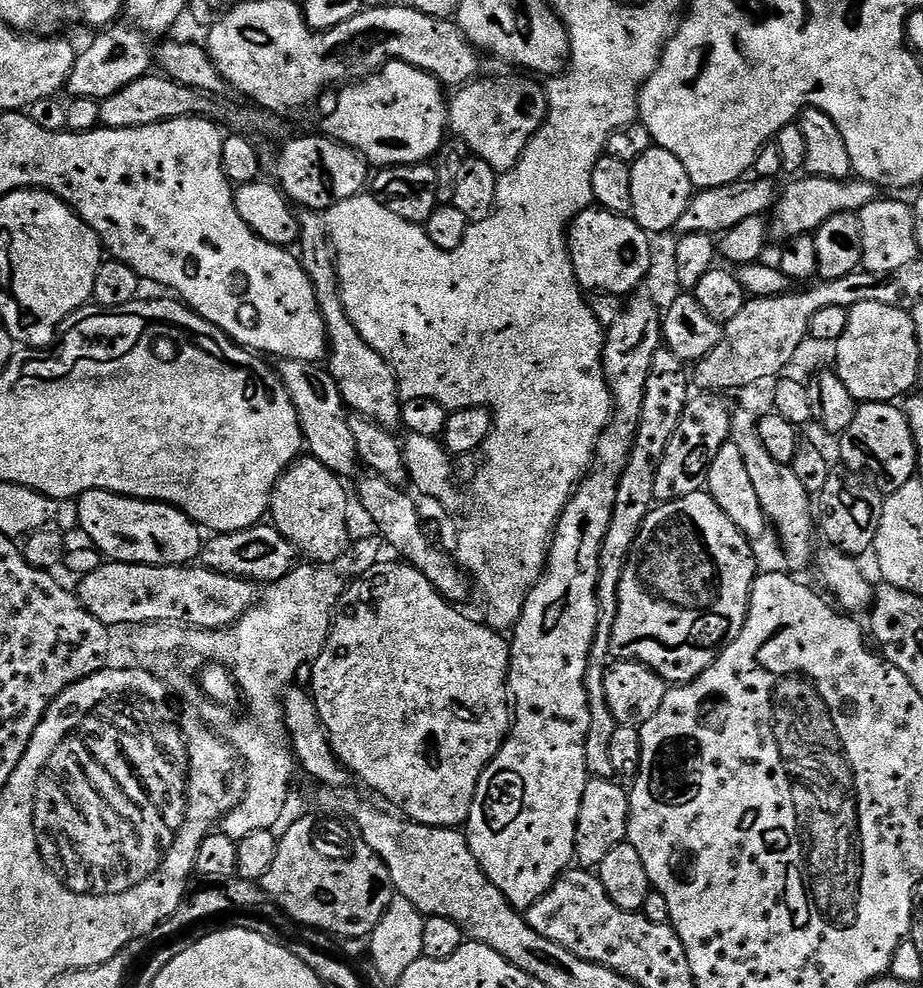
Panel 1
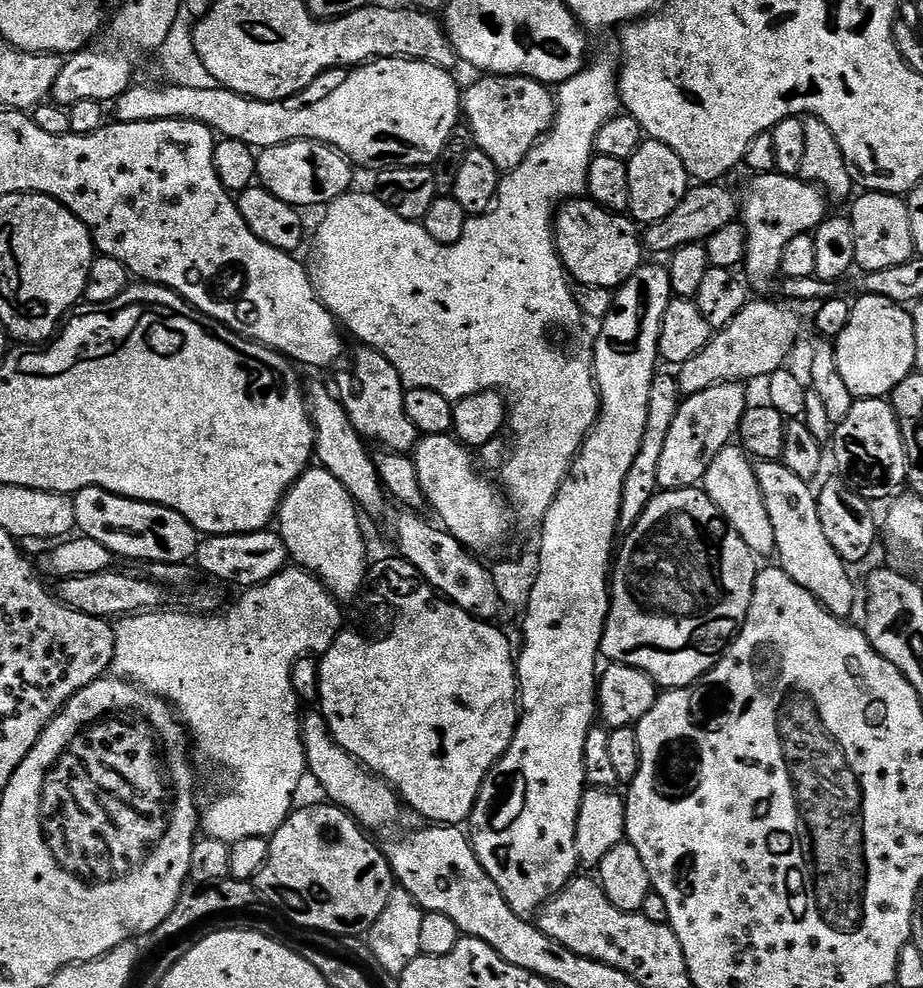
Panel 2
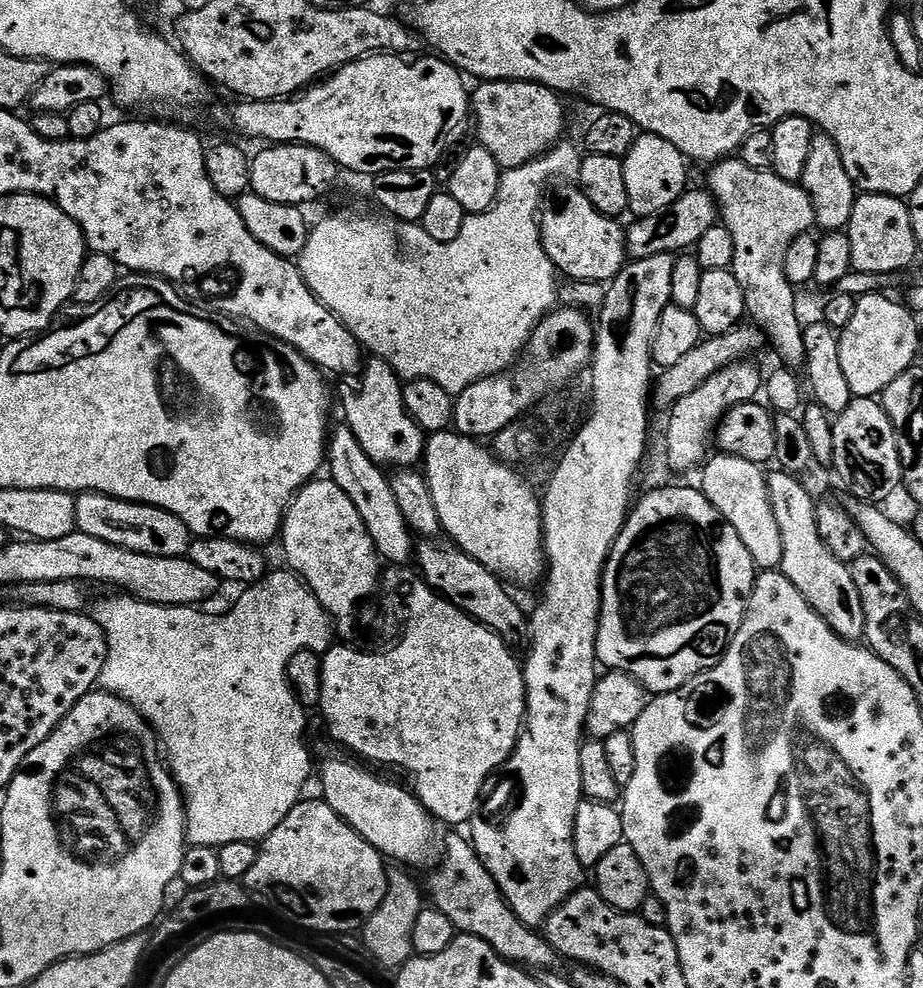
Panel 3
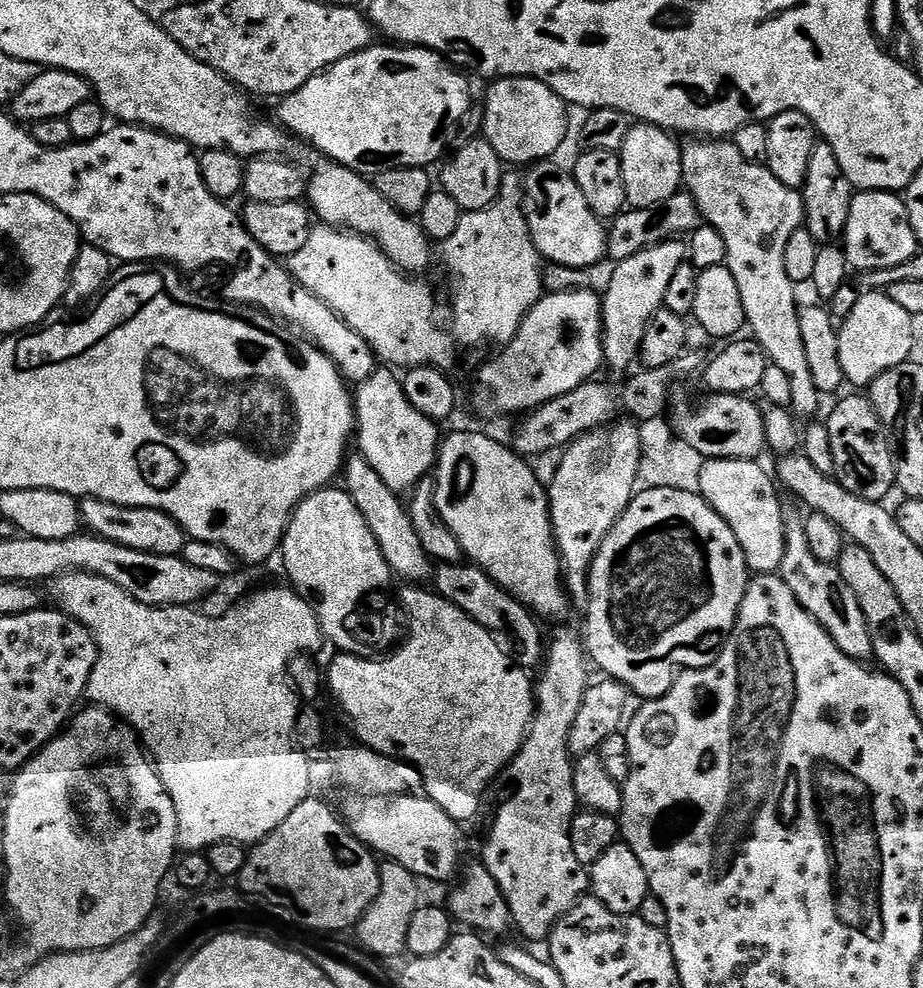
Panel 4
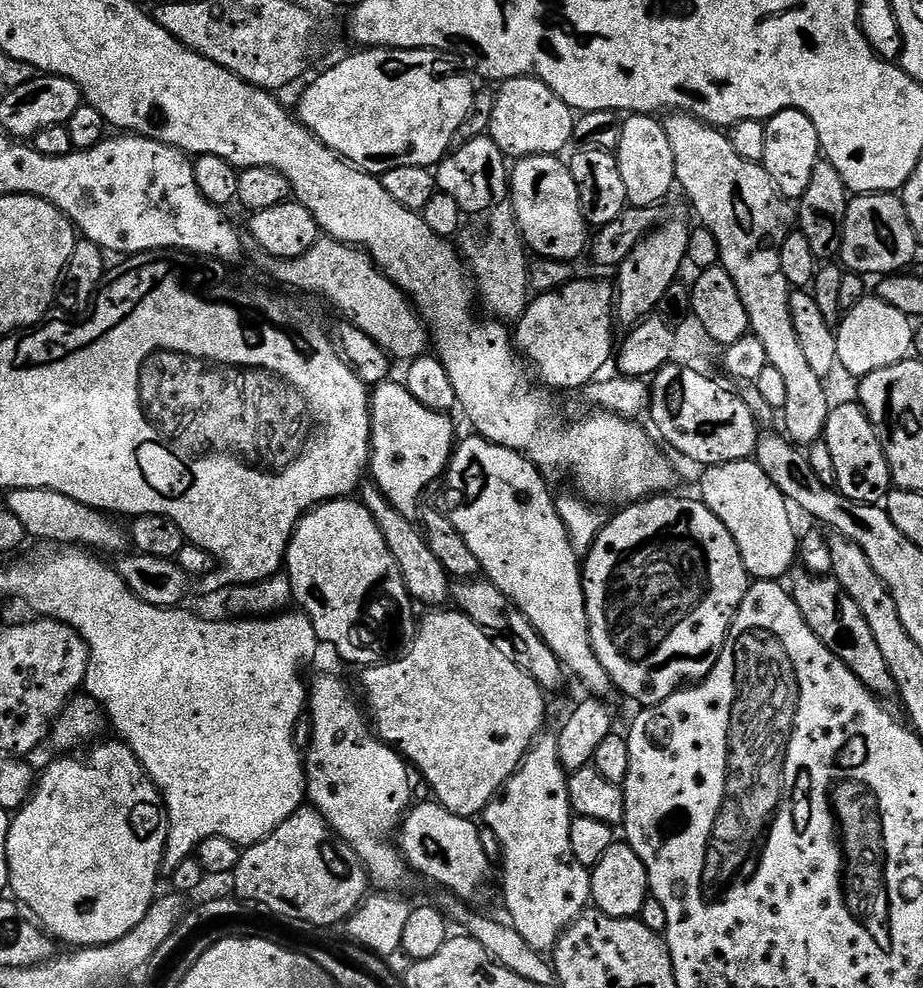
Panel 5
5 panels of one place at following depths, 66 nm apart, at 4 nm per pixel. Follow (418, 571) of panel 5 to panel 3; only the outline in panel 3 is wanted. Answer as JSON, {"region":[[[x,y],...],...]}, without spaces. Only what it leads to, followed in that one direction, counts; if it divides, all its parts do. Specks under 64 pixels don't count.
{"region":[[[341,426],[337,432],[335,429],[331,433],[326,449],[326,468],[327,471],[332,471],[329,472],[330,479],[340,487],[342,494],[346,494],[346,498],[350,498],[350,502],[354,502],[358,514],[362,514],[362,522],[381,561],[392,566],[407,565],[414,556],[414,533],[406,518],[402,518],[402,510],[398,510],[391,479],[386,475],[385,469],[374,463],[366,450],[362,450],[362,442],[354,438],[351,428]]]}

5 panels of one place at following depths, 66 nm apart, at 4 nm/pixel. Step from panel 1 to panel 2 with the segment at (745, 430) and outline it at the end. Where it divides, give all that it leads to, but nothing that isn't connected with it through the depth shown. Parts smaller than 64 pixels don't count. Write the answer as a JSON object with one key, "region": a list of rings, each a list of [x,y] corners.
{"region":[[[761,460],[755,465],[755,470],[758,486],[762,490],[762,498],[766,502],[766,514],[770,514],[770,522],[774,526],[775,555],[780,556],[778,566],[787,576],[794,578],[794,582],[798,582],[802,590],[809,592],[831,616],[847,621],[848,615],[858,608],[858,600],[856,604],[858,584],[848,577],[849,565],[845,564],[844,559],[834,550],[834,546],[830,546],[826,533],[822,531],[822,522],[818,518],[816,505],[817,493],[812,488],[813,485],[809,481],[798,478],[798,474],[790,474],[790,470],[786,470],[782,462]]]}

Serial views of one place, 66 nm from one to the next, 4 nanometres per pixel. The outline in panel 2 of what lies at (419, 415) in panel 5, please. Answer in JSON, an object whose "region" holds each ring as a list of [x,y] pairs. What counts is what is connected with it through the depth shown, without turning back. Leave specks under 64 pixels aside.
{"region":[[[360,346],[357,349],[352,356],[352,369],[336,376],[335,387],[338,389],[340,403],[344,405],[350,422],[360,431],[365,441],[373,445],[380,444],[376,446],[389,452],[411,453],[416,447],[418,433],[414,422],[406,418],[406,389],[402,378],[398,378],[398,370],[394,370],[388,359],[373,348]]]}

